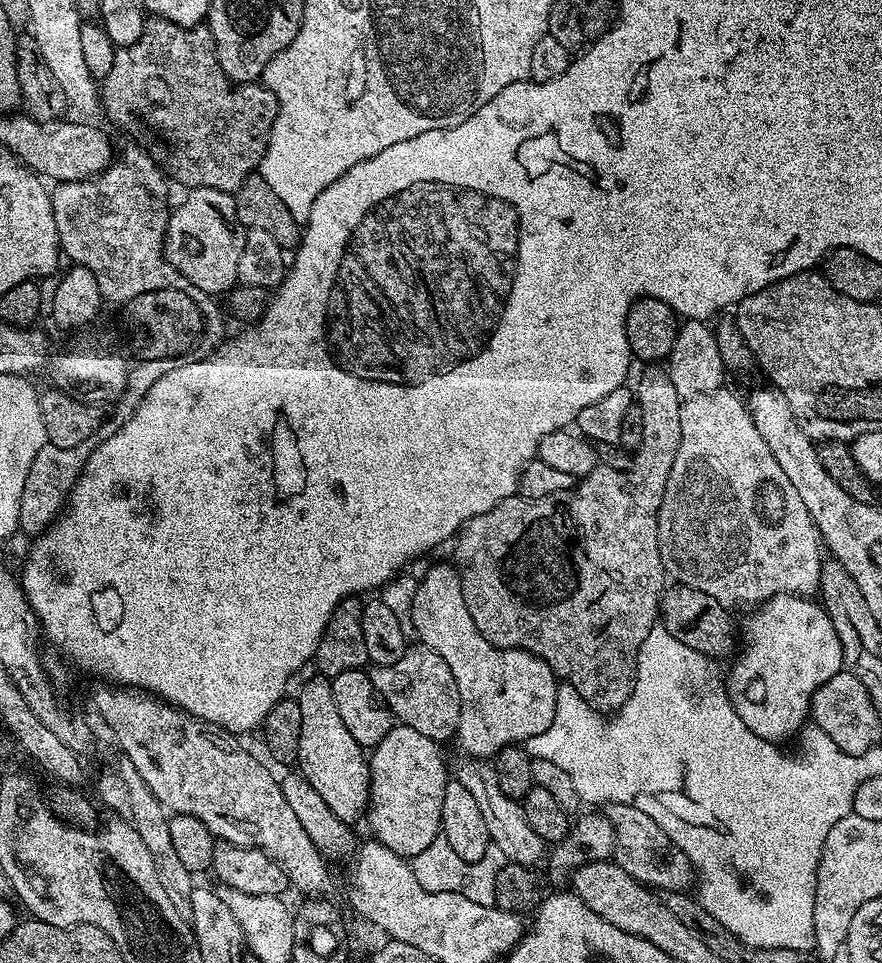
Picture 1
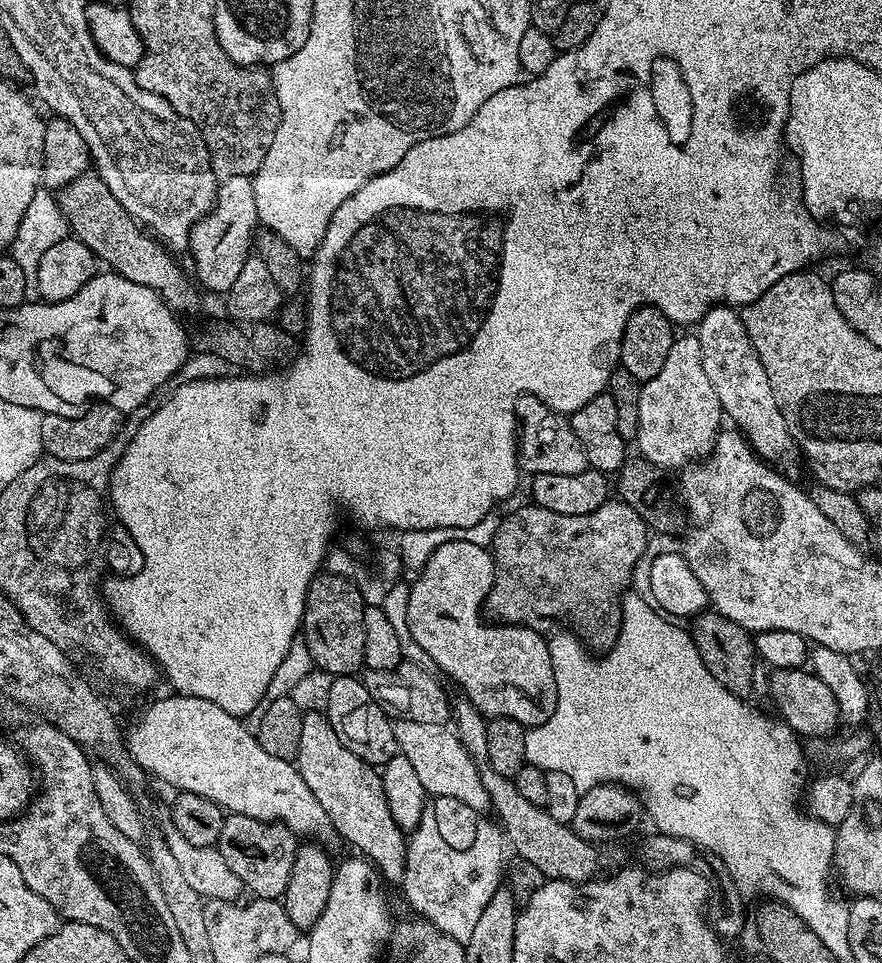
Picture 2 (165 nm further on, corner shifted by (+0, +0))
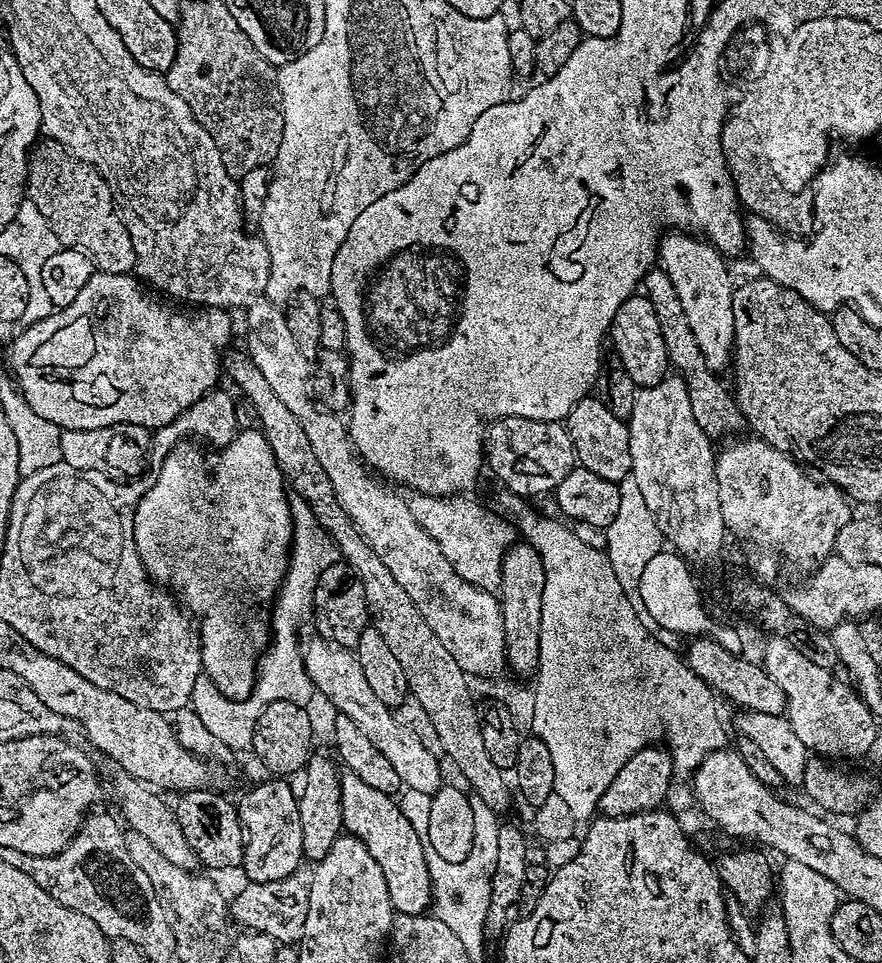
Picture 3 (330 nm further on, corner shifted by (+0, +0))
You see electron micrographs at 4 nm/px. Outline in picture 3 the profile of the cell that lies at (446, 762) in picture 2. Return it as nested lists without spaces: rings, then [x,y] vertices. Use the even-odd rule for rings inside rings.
[[[315,634],[302,645],[304,666],[309,672],[315,687],[325,688],[336,700],[345,700],[357,708],[359,719],[372,735],[373,740],[392,759],[392,764],[399,773],[401,781],[407,787],[417,788],[423,792],[435,792],[441,787],[440,760],[428,749],[428,744],[416,732],[411,732],[398,717],[393,709],[374,694],[370,682],[366,680],[366,674],[360,665],[360,657],[350,648],[345,648],[339,643],[333,642],[323,635]]]

